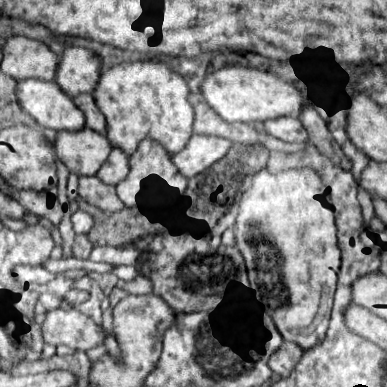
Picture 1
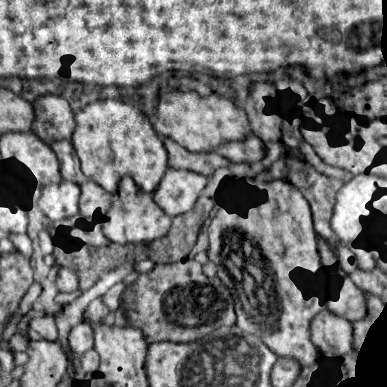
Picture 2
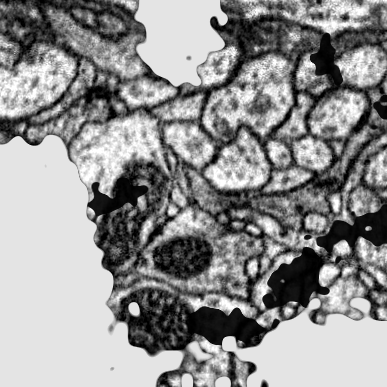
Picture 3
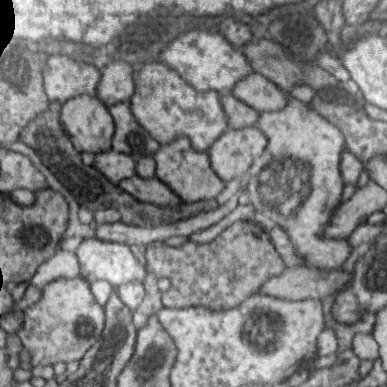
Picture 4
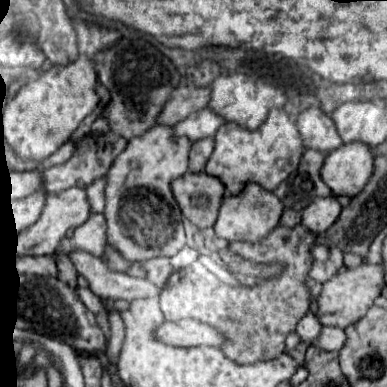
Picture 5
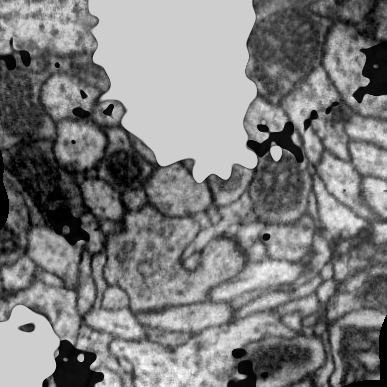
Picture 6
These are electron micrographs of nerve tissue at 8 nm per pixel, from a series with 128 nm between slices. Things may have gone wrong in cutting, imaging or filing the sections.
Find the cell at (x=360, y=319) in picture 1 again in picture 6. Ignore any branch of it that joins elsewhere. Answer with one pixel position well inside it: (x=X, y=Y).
(x=191, y=319)

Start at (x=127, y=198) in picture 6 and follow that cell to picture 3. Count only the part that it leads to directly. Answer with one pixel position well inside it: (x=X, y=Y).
(x=277, y=152)

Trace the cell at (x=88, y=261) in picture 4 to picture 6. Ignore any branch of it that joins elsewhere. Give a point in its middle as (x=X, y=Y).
(x=50, y=250)

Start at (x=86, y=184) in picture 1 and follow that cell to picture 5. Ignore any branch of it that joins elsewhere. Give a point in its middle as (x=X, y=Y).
(x=256, y=318)

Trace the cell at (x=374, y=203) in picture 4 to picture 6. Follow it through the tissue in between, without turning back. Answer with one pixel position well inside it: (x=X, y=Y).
(x=273, y=273)

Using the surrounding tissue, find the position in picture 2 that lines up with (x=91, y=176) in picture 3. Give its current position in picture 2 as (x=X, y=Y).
(x=284, y=225)

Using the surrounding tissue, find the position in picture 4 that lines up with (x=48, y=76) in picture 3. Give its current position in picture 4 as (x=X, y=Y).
(x=373, y=84)

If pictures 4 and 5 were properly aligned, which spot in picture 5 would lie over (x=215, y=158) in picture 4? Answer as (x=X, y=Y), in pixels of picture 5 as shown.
(x=225, y=204)

